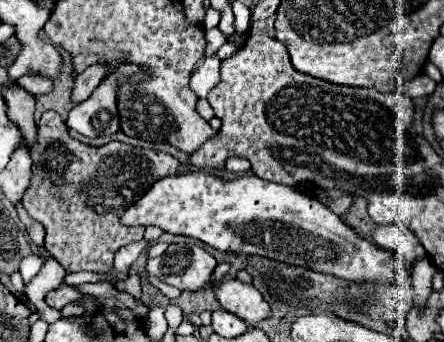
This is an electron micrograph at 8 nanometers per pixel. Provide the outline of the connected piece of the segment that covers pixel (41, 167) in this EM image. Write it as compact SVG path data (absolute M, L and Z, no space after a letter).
M48 110L42 114L40 126L38 126L38 142L30 150L32 156L32 184L28 194L22 198L22 206L26 212L44 224L46 228L46 250L60 262L60 266L72 274L72 272L110 272L114 264L114 252L130 242L142 240L144 228L142 226L124 226L120 222L122 214L132 206L144 190L148 190L154 182L180 174L180 162L164 152L156 150L144 150L134 148L122 142L110 142L104 146L88 146L82 144L76 138L70 138L66 124L62 122L60 114L54 110Z

